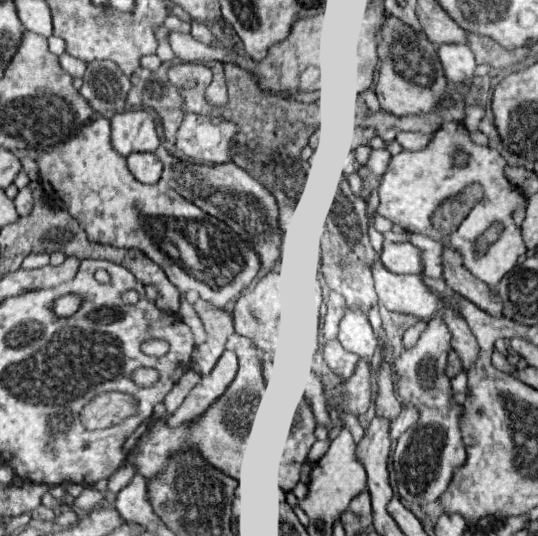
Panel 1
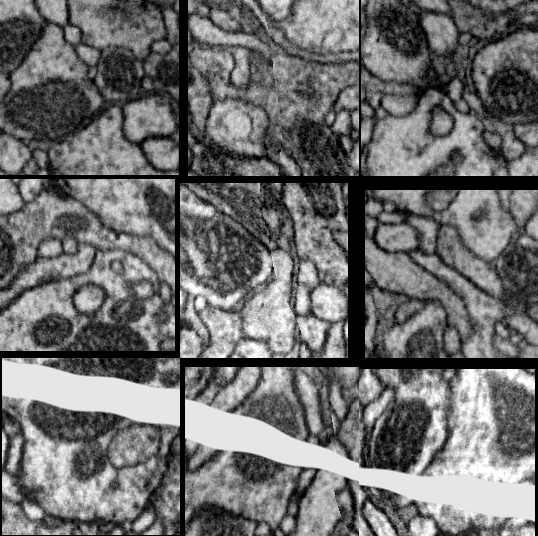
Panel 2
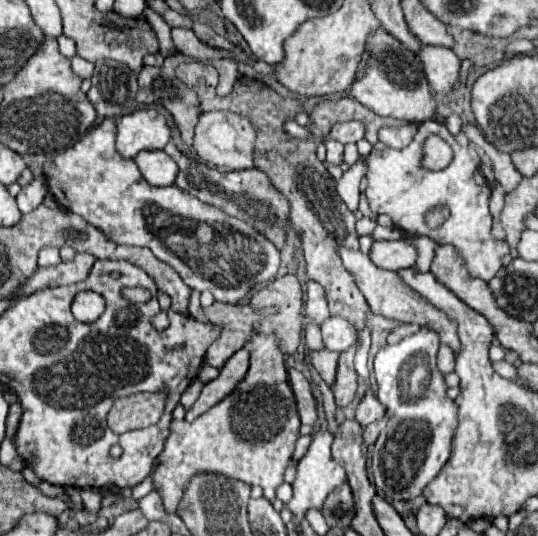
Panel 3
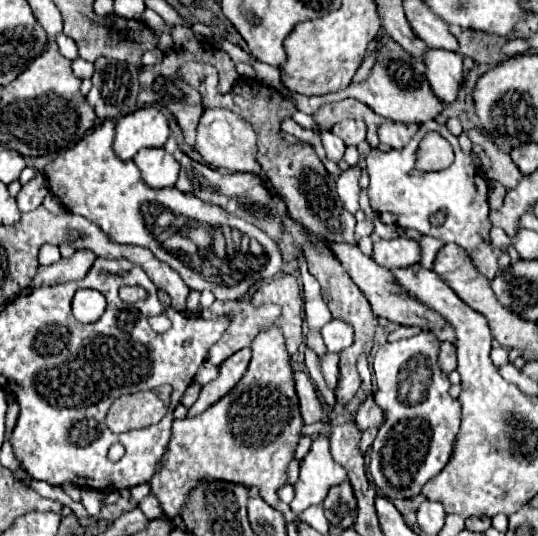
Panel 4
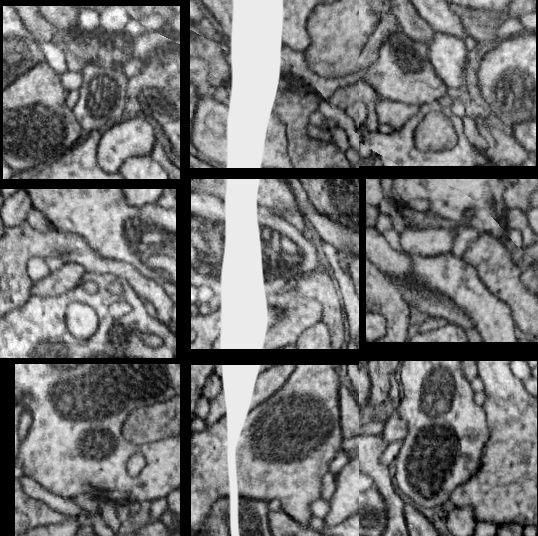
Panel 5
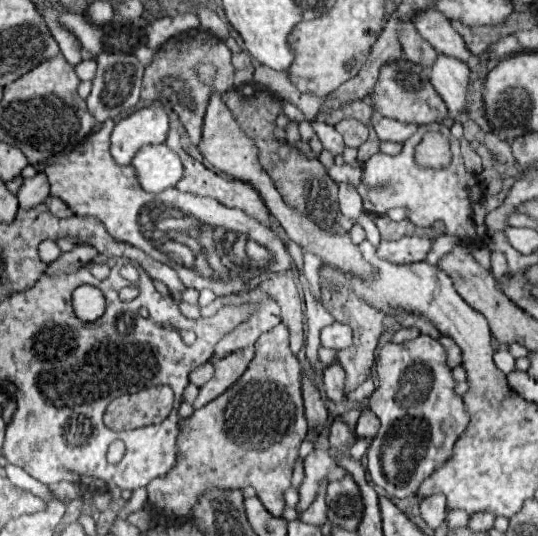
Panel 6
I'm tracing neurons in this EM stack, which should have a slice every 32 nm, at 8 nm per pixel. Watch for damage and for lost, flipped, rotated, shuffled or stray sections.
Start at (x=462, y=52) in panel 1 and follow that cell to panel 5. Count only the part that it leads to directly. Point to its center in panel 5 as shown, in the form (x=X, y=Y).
(x=449, y=55)

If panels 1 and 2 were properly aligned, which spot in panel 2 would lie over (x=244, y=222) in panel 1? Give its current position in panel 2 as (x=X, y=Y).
(x=258, y=225)

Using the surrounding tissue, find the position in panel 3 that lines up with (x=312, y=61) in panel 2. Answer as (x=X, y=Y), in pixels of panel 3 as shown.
(x=302, y=102)

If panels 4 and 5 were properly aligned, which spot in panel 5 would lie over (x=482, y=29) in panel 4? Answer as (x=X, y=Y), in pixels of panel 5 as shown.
(x=481, y=10)

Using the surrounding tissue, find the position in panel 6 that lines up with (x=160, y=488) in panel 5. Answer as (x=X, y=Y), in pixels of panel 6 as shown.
(x=140, y=476)

